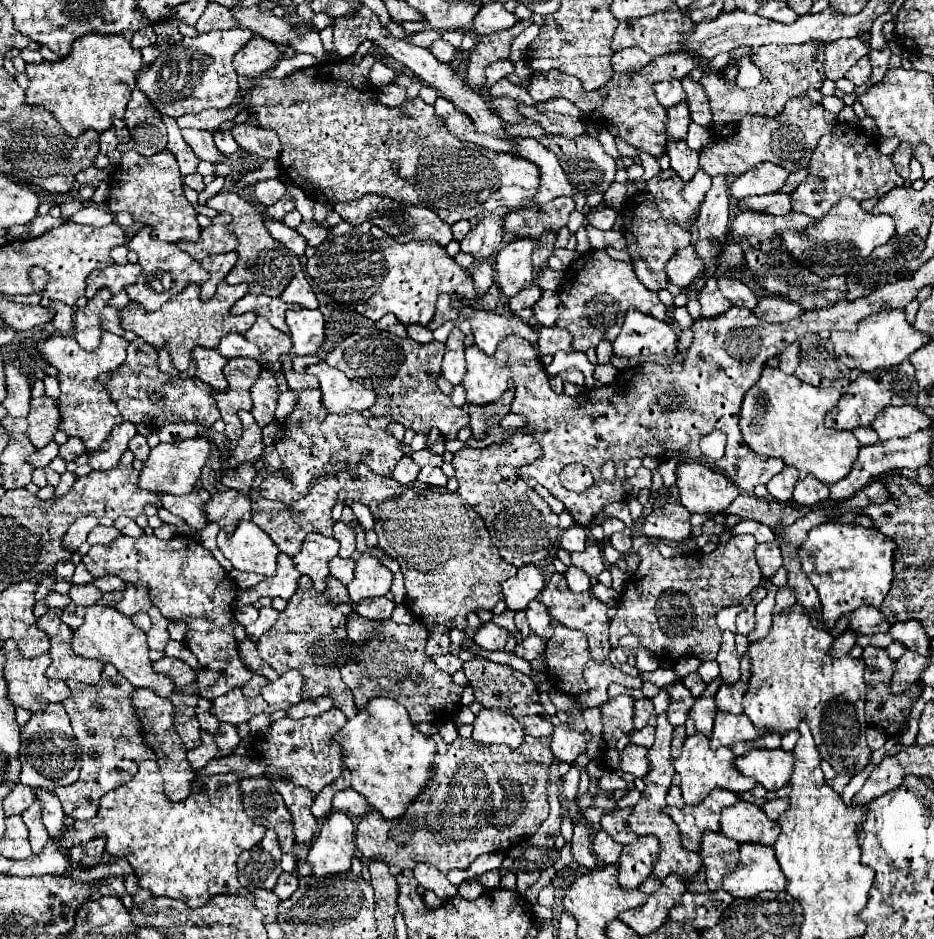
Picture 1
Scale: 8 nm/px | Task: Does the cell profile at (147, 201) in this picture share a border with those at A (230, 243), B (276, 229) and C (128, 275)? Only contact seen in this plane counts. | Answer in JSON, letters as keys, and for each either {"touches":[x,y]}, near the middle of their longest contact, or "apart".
{"A":{"touches":[192,240]},"B":"apart","C":"apart"}

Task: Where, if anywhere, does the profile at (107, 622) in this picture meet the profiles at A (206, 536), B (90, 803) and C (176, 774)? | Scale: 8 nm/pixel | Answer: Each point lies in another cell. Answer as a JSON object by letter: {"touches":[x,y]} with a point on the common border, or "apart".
{"A":"apart","B":{"touches":[121,674]},"C":{"touches":[154,691]}}

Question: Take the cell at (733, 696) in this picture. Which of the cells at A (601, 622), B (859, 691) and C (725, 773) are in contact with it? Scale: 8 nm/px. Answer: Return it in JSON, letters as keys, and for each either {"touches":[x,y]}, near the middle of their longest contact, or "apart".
{"A":"apart","B":{"touches":[744,696]},"C":"apart"}

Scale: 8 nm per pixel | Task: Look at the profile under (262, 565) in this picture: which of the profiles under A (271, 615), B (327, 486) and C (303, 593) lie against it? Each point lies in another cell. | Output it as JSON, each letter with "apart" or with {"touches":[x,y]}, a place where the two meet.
{"A":"apart","B":{"touches":[266,533]},"C":"apart"}

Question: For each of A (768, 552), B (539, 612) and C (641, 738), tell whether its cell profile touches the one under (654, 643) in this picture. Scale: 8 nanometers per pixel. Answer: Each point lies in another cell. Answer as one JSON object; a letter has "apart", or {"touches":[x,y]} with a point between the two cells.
{"A":{"touches":[756,561]},"B":"apart","C":"apart"}

